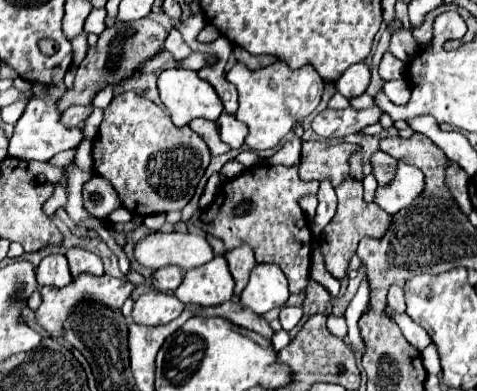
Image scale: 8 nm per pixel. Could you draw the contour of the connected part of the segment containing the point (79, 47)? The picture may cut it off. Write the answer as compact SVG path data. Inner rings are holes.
M77 34L73 40L71 40L71 44L73 44L73 64L77 66L83 58L85 58L85 54L87 54L87 34Z

